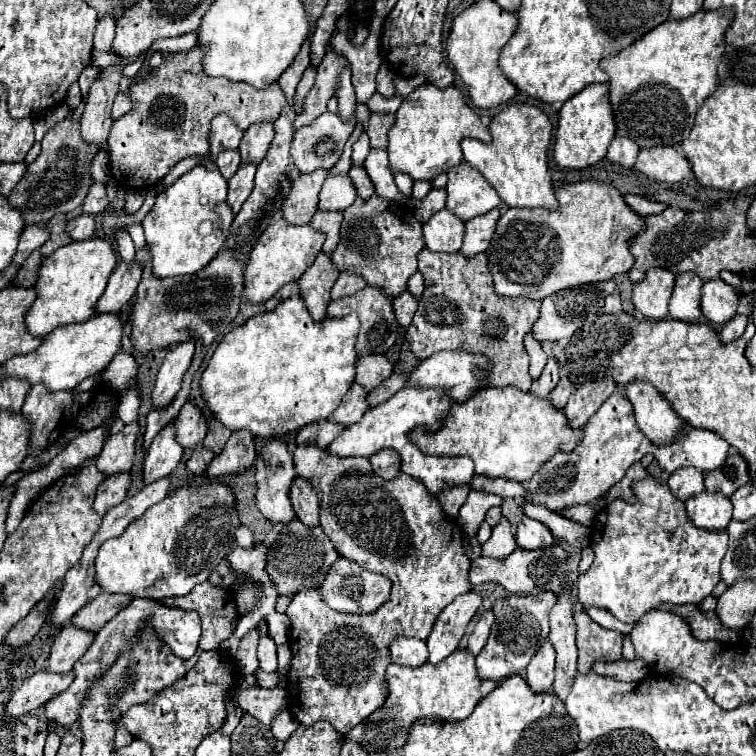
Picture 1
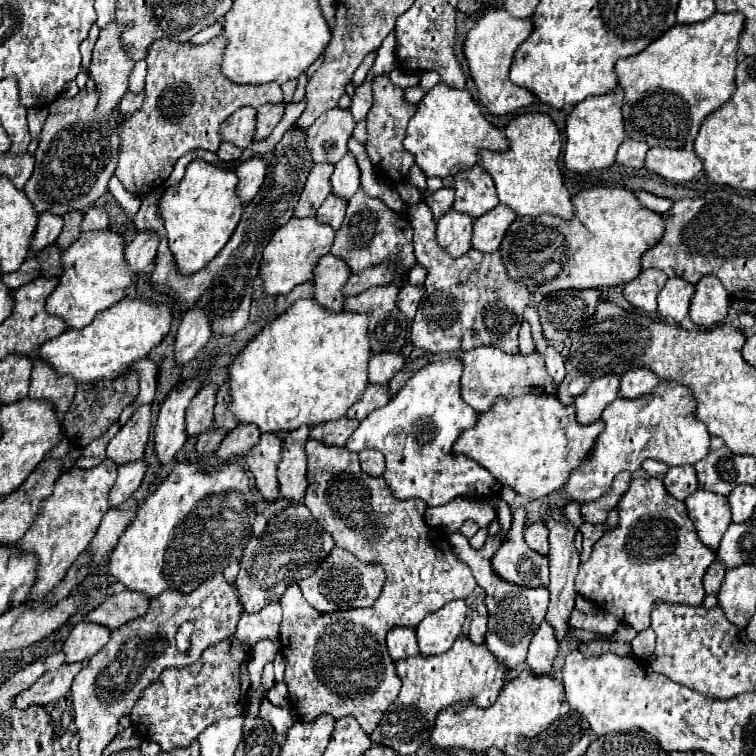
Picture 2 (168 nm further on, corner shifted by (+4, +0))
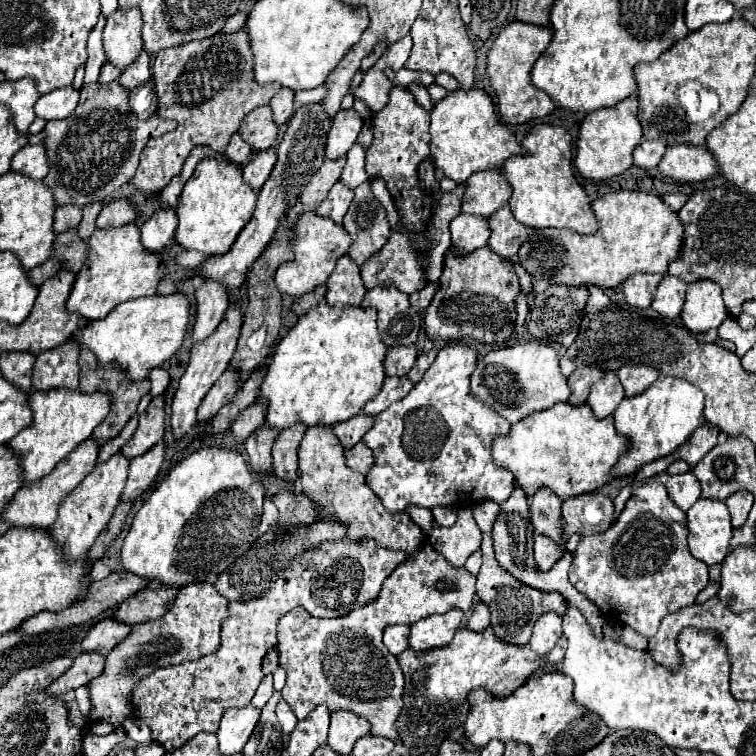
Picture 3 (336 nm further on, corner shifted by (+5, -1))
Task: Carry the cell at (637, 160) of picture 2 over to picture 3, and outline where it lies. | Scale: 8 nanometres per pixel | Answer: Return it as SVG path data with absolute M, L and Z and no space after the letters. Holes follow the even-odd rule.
M643 140L633 158L635 158L635 166L639 168L657 168L657 164L661 162L661 156L665 154L667 144L661 140Z

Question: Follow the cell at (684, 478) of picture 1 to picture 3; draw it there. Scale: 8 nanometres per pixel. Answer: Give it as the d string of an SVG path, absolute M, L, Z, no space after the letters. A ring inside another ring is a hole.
M693 472L669 476L665 488L667 488L669 498L671 498L681 510L685 510L685 512L699 500L699 494L701 494L701 492L699 492L699 480L695 478Z

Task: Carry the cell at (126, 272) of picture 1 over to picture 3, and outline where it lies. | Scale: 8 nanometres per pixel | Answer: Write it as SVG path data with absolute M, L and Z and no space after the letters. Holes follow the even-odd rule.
M161 208L143 224L141 242L145 244L147 250L161 252L173 238L175 230L177 230L177 216L173 208Z

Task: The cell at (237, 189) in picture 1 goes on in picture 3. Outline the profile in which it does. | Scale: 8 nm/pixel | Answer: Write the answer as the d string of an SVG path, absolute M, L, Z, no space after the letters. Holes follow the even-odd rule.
M269 148L269 150L259 152L255 158L251 158L251 160L243 166L243 178L245 178L245 182L249 182L251 188L253 188L255 192L259 192L261 186L265 184L265 180L269 178L275 162L277 162L277 152L275 152L275 148Z

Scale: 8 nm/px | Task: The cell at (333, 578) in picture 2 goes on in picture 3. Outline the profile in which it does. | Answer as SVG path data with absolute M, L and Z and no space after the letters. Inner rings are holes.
M343 538L337 542L323 542L317 548L305 550L301 556L297 556L289 566L285 566L277 576L275 584L267 588L261 596L245 602L229 602L229 616L221 624L221 646L217 652L203 656L195 662L183 662L179 666L167 666L151 672L143 680L139 680L133 686L133 714L145 722L151 728L151 738L159 742L167 752L183 746L187 740L191 740L199 732L217 732L217 724L223 716L223 712L231 706L245 706L255 696L257 686L263 680L263 668L261 662L267 654L267 650L277 646L277 622L281 616L291 612L293 608L301 606L315 618L339 618L349 614L351 610L369 604L373 598L377 598L383 582L391 572L407 560L405 552L395 552L389 548L381 548L371 538Z

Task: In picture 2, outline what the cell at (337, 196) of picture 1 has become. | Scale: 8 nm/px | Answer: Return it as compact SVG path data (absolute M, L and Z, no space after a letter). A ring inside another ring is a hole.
M346 153L336 165L334 165L334 173L332 173L332 191L330 193L338 193L342 199L350 199L356 189L360 187L360 169L354 161L354 155Z

